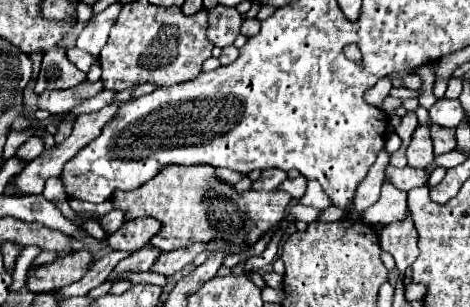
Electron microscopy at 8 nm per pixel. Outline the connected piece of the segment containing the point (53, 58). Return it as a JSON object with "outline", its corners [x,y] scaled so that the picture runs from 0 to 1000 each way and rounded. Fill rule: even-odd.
{"outline":[[[111,153],[94,173],[89,225],[72,290],[85,309],[98,293],[149,290],[177,264],[183,264],[183,238],[174,238],[149,205],[149,192],[140,192],[140,153]]]}

